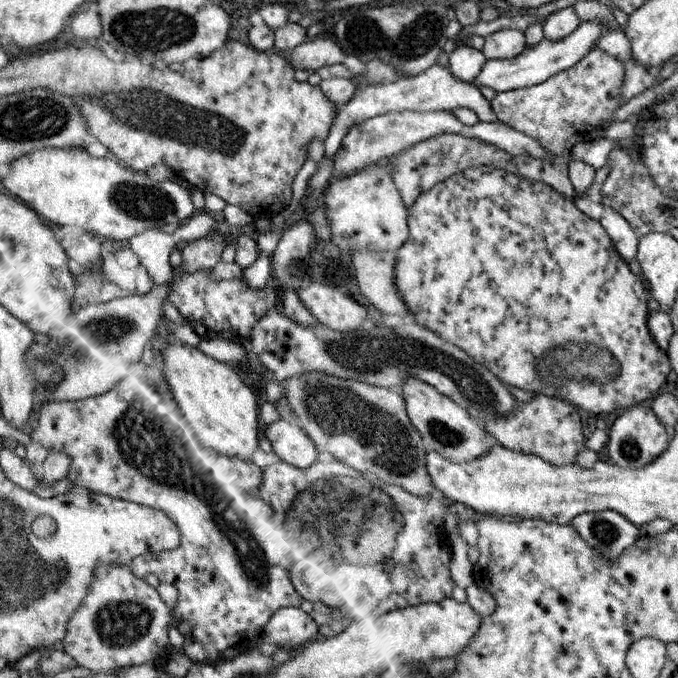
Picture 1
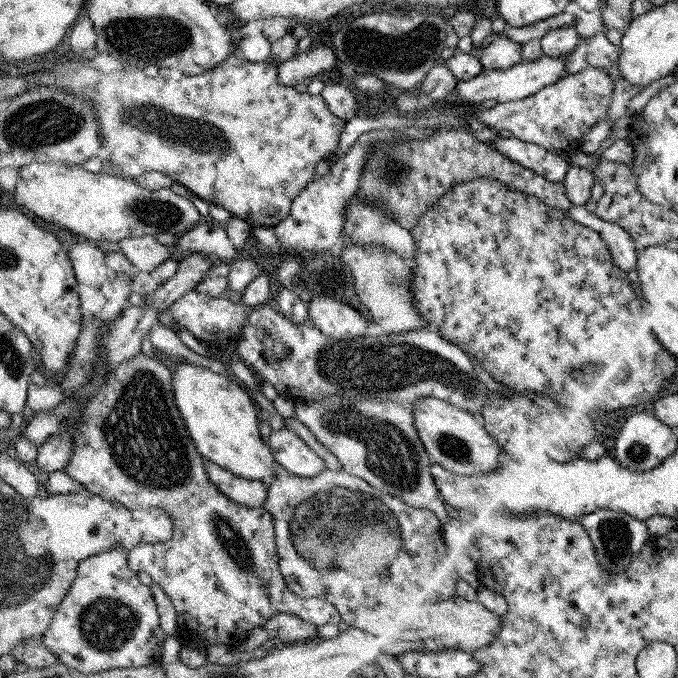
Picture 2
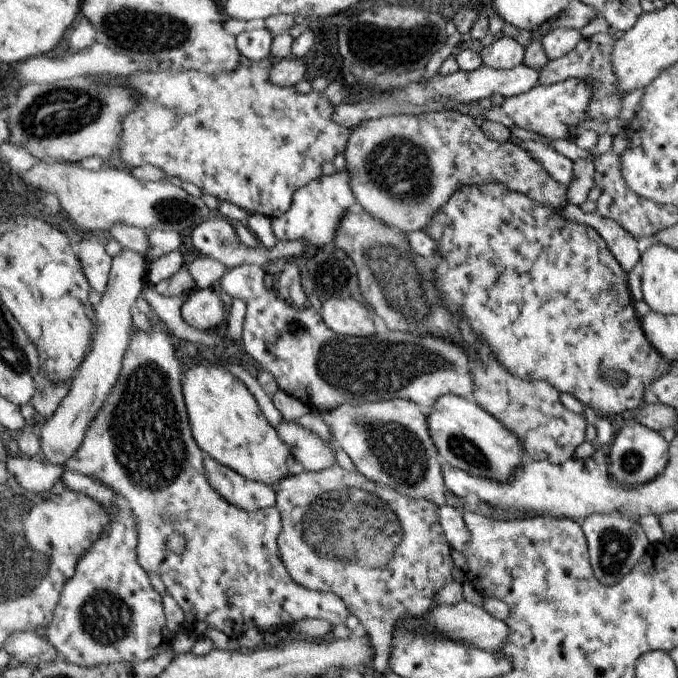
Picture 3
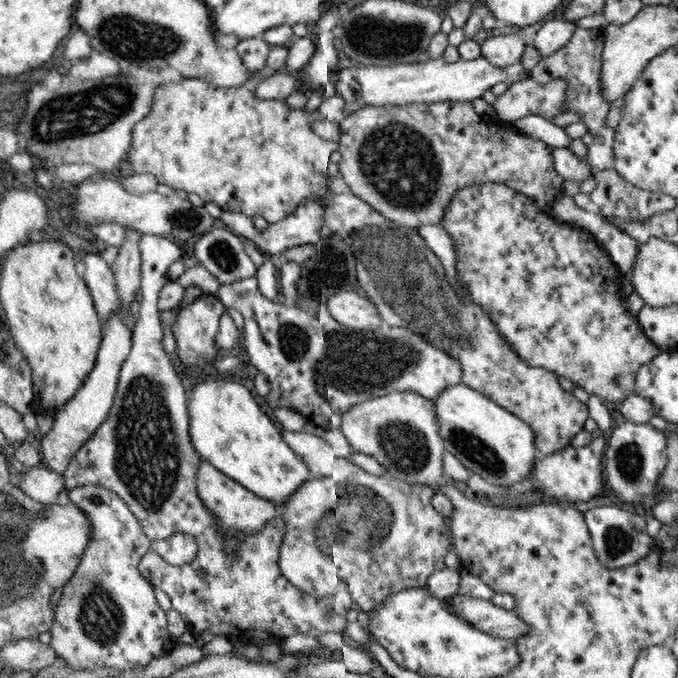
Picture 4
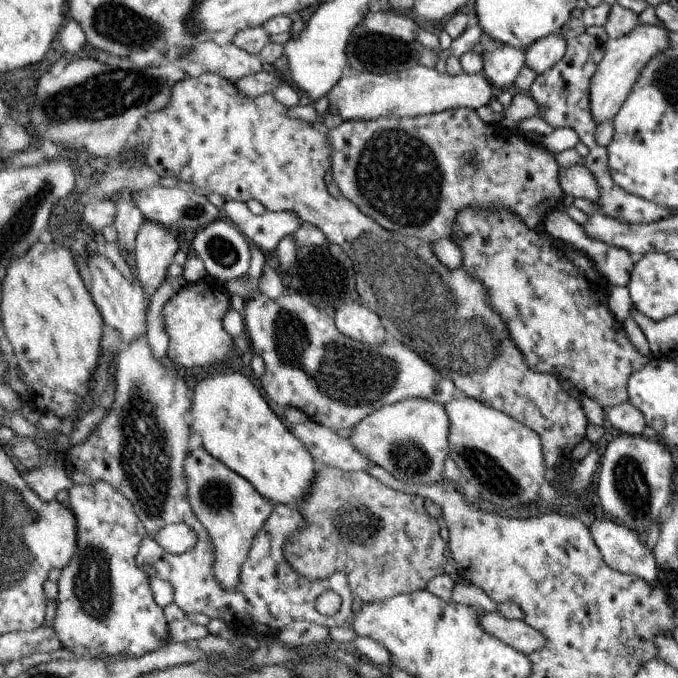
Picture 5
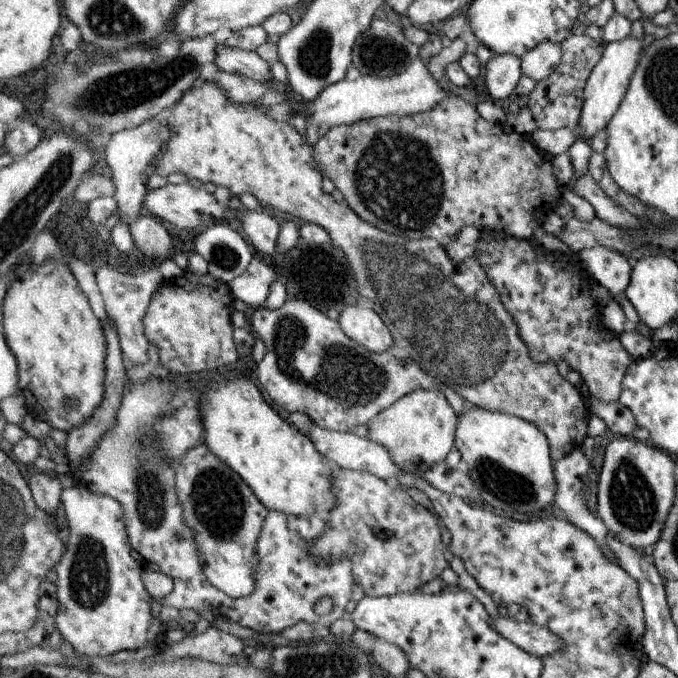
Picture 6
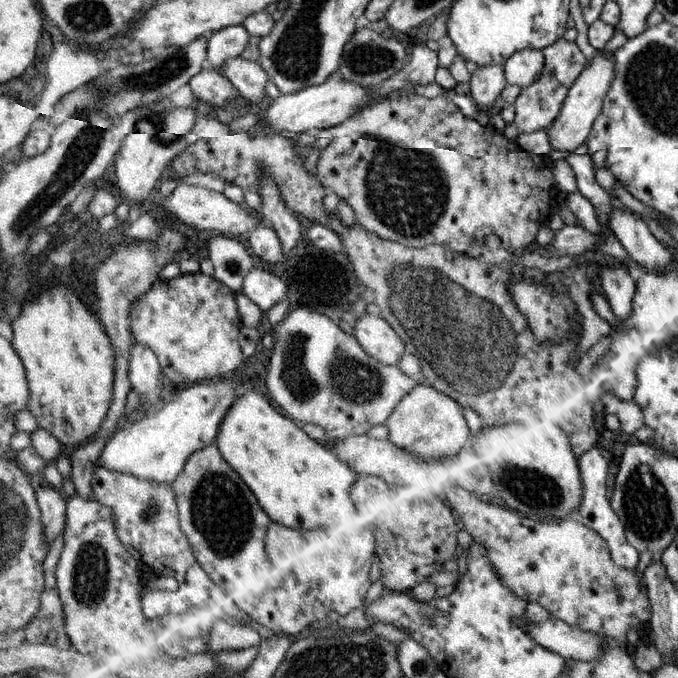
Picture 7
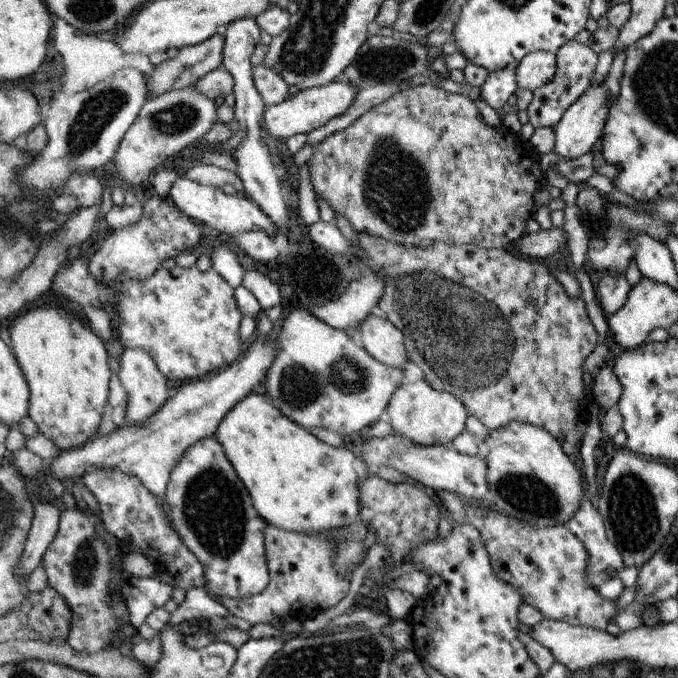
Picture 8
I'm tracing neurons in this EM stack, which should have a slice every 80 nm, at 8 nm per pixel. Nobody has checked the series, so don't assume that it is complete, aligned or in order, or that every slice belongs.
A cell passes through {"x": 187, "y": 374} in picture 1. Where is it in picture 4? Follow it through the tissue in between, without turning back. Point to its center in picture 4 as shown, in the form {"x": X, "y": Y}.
{"x": 227, "y": 427}

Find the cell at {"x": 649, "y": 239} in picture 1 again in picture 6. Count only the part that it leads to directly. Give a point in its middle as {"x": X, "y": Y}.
{"x": 658, "y": 288}

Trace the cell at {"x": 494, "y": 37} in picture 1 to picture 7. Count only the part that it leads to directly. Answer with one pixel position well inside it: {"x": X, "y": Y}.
{"x": 488, "y": 83}

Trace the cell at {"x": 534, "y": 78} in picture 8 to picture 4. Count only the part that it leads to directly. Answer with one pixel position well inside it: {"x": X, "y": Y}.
{"x": 555, "y": 36}

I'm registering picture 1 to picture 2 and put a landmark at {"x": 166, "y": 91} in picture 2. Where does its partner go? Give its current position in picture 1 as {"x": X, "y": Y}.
{"x": 166, "y": 81}

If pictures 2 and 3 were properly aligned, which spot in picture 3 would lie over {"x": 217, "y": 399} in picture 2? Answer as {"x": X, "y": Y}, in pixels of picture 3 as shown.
{"x": 221, "y": 394}

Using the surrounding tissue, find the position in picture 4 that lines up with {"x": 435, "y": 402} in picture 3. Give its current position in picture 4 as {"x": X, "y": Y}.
{"x": 435, "y": 393}

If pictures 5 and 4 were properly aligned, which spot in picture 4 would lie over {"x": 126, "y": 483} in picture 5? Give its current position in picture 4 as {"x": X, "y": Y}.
{"x": 126, "y": 492}

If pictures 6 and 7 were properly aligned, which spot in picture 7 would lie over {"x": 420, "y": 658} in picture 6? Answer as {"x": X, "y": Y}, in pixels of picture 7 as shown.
{"x": 435, "y": 656}

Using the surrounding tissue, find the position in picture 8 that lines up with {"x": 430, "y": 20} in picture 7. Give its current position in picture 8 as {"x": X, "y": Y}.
{"x": 445, "y": 18}

